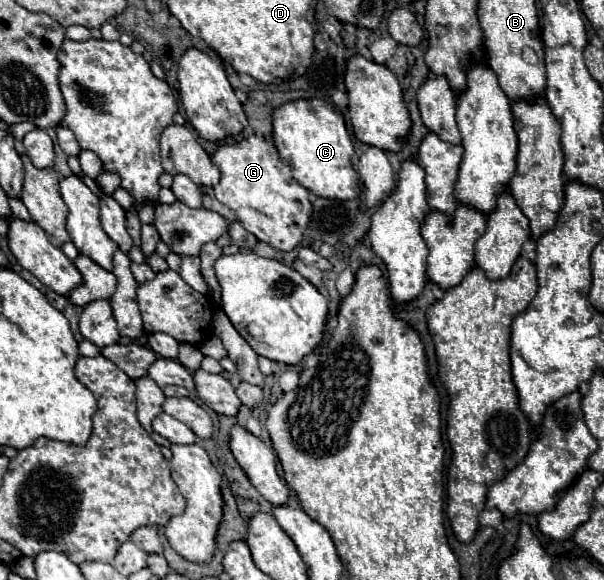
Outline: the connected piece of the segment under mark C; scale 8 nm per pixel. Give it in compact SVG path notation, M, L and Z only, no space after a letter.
M322 99L288 101L272 115L274 145L292 169L294 179L326 199L354 199L360 195L360 177L354 171L354 145L346 131L344 117L338 109L328 107Z

